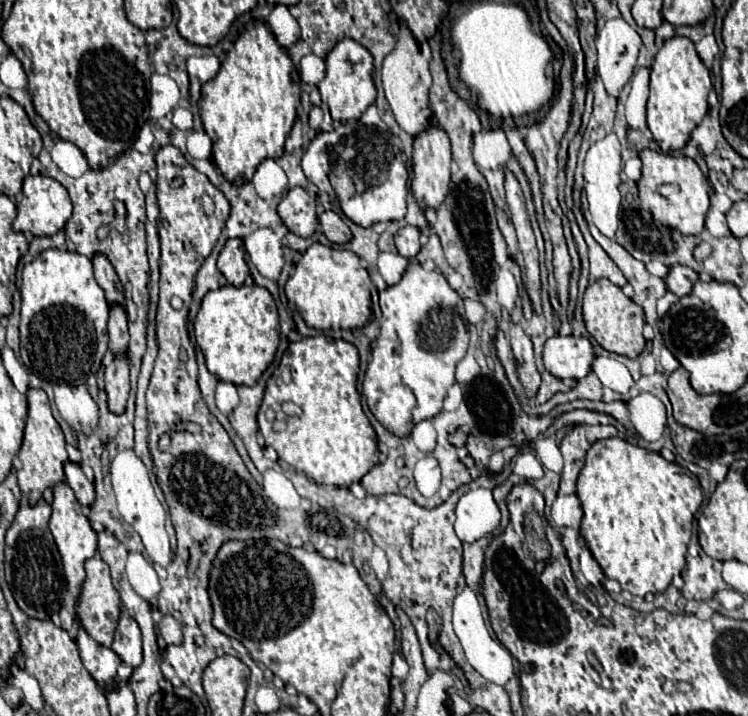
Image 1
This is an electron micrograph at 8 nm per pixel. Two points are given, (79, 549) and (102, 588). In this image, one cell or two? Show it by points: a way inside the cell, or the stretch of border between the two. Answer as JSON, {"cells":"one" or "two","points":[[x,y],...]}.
{"cells":"two","points":[[77,599],[80,597],[81,589],[85,582],[85,563],[88,560],[91,560],[92,558],[98,556]]}

